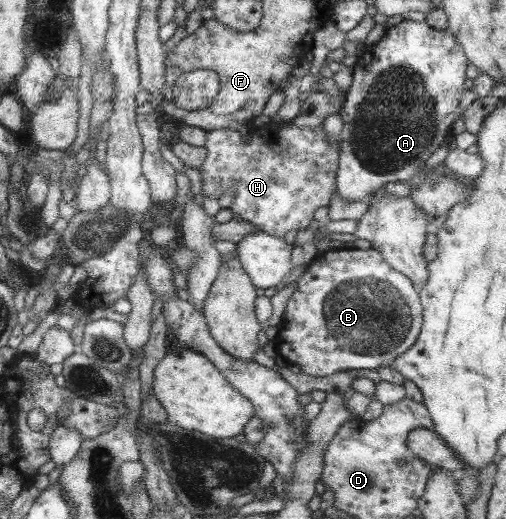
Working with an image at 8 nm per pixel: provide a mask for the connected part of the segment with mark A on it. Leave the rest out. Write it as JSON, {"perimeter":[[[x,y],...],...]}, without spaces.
{"perimeter":[[[403,20],[359,55],[352,68],[352,80],[341,104],[341,132],[337,142],[339,165],[335,185],[339,196],[357,202],[372,196],[392,182],[407,181],[422,168],[427,157],[443,145],[453,120],[459,116],[459,96],[463,92],[468,57],[447,32],[431,30],[425,22]]]}

